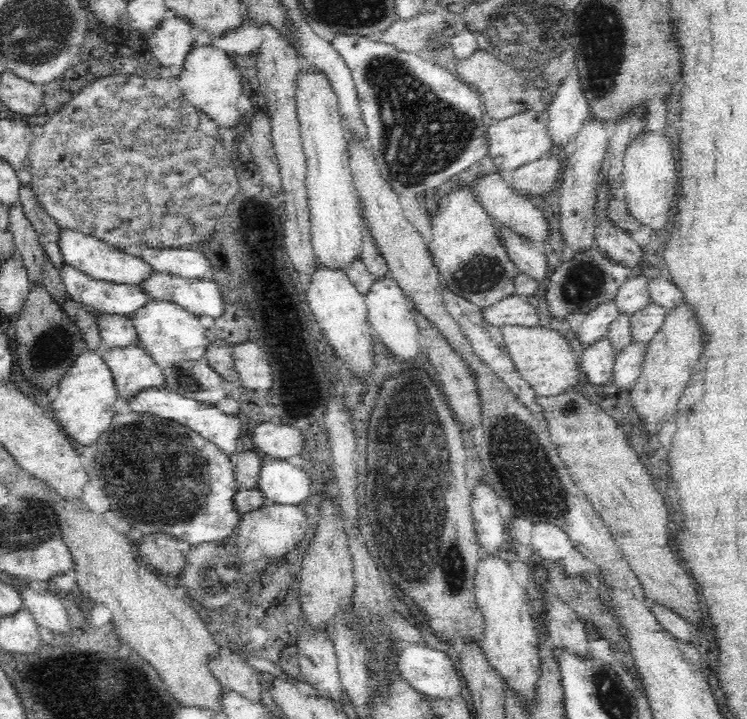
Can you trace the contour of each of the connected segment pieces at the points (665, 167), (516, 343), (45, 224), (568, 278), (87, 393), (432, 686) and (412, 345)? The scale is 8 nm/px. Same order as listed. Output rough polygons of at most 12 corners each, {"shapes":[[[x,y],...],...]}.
{"shapes":[[[668,134],[628,142],[620,176],[626,205],[662,230],[678,196]],[[504,325],[517,370],[538,396],[582,382],[583,355],[560,330]],[[31,183],[19,200],[38,234],[45,256],[64,266],[63,231],[38,202]],[[598,246],[553,270],[550,316],[586,314],[634,274]],[[81,350],[58,385],[54,418],[94,448],[121,409],[102,351]],[[399,641],[398,668],[432,701],[460,697],[446,652]],[[375,276],[368,322],[390,354],[418,358],[412,297],[395,278]]]}

